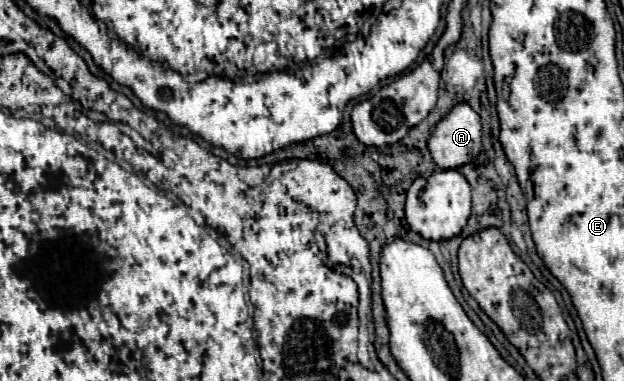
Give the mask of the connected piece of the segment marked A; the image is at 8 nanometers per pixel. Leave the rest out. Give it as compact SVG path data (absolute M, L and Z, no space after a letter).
M456 104L450 116L438 122L428 148L440 170L458 170L472 162L482 150L480 116L468 104Z

